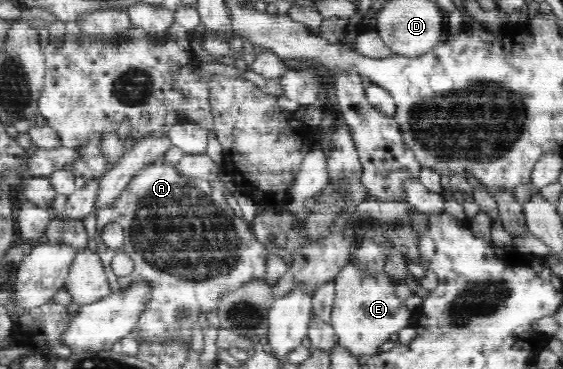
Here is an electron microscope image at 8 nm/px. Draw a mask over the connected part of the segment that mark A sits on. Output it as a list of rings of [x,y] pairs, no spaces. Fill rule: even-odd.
[[[161,158],[155,163],[151,163],[146,165],[143,169],[138,170],[137,175],[132,177],[129,185],[124,189],[123,193],[117,197],[117,199],[113,202],[112,207],[109,207],[105,210],[96,211],[96,226],[97,226],[97,235],[94,237],[97,250],[96,252],[99,254],[101,261],[103,262],[103,266],[105,266],[105,273],[107,279],[109,280],[109,285],[111,286],[111,291],[113,294],[117,293],[125,293],[129,287],[133,286],[133,283],[146,283],[148,287],[150,287],[150,292],[148,293],[148,302],[142,307],[141,315],[138,316],[137,324],[134,329],[137,330],[137,333],[141,334],[141,338],[147,338],[147,340],[153,341],[169,341],[171,343],[171,339],[176,339],[174,345],[180,345],[178,341],[180,340],[180,335],[173,335],[175,333],[175,329],[181,329],[183,331],[183,335],[187,337],[187,341],[191,339],[191,327],[187,327],[188,319],[195,317],[195,321],[197,321],[197,315],[199,313],[207,313],[207,311],[213,311],[215,309],[215,305],[219,305],[219,301],[223,297],[219,297],[219,293],[221,291],[233,291],[237,289],[241,289],[249,282],[253,282],[253,279],[263,279],[265,277],[265,265],[267,265],[267,251],[265,251],[265,247],[253,237],[253,233],[251,233],[251,229],[249,229],[249,225],[247,223],[243,223],[241,218],[235,216],[233,213],[233,209],[227,204],[227,200],[223,197],[222,193],[217,193],[215,189],[211,186],[210,179],[206,179],[200,175],[191,174],[191,175],[181,175],[181,172],[175,168],[174,165],[165,161],[164,158]],[[109,223],[119,223],[121,227],[125,230],[125,242],[120,248],[109,248],[105,246],[103,240],[101,239],[101,235],[103,233],[103,227],[105,225],[109,225]],[[117,253],[126,253],[133,261],[133,269],[129,275],[124,275],[123,277],[117,277],[115,273],[113,273],[113,269],[111,269],[111,261],[113,261],[113,257],[117,255]]]

